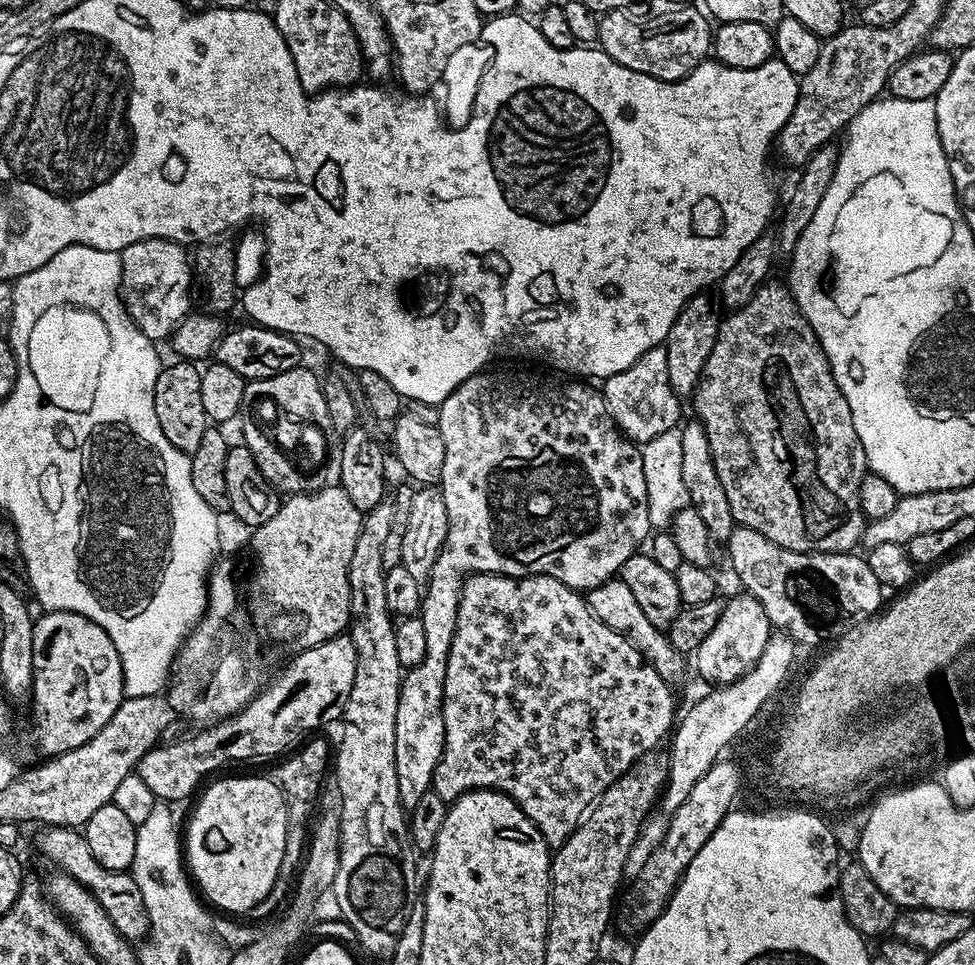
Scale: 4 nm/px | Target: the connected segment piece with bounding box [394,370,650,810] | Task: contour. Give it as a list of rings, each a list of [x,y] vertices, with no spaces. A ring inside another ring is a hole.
[[[485,370],[476,372],[466,382],[457,386],[451,394],[438,406],[442,443],[446,446],[446,462],[442,462],[442,478],[438,485],[442,498],[446,498],[446,518],[448,533],[446,542],[438,554],[438,562],[434,562],[432,575],[428,577],[422,588],[420,598],[419,618],[422,631],[426,634],[426,654],[418,666],[407,669],[403,673],[398,694],[398,722],[394,722],[394,762],[398,770],[398,794],[400,803],[405,809],[411,810],[422,794],[432,787],[434,770],[444,753],[444,687],[446,686],[446,662],[450,658],[450,642],[456,629],[456,615],[460,601],[460,587],[464,579],[476,572],[493,572],[499,576],[549,576],[558,578],[558,582],[567,588],[587,590],[602,582],[613,579],[620,568],[631,555],[639,553],[640,543],[650,536],[648,522],[648,499],[646,498],[646,474],[642,474],[642,454],[640,448],[629,440],[617,428],[608,412],[603,395],[592,388],[587,388],[584,382],[568,382],[547,380],[544,376],[535,376],[532,372],[492,372]]]

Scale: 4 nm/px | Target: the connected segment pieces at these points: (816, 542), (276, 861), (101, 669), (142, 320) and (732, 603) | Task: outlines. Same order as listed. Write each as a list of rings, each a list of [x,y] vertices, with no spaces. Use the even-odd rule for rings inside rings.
[[[765,282],[742,307],[729,311],[720,321],[720,329],[716,335],[714,346],[710,350],[710,358],[706,358],[706,366],[700,375],[696,391],[690,397],[690,403],[696,407],[695,419],[706,430],[706,438],[710,442],[710,450],[714,458],[714,470],[718,470],[718,479],[722,481],[722,490],[726,490],[726,499],[730,502],[733,521],[741,528],[758,530],[770,542],[795,552],[850,552],[864,539],[866,517],[860,505],[860,483],[869,472],[868,459],[862,450],[862,442],[858,438],[858,430],[854,430],[854,418],[850,410],[850,402],[842,394],[838,382],[832,373],[830,362],[814,334],[814,330],[800,313],[800,307],[791,291],[780,284]]]
[[[267,775],[228,776],[225,780],[214,781],[206,788],[199,793],[200,801],[188,820],[188,832],[186,828],[186,864],[190,869],[191,879],[198,885],[206,900],[208,895],[209,905],[217,904],[224,912],[251,913],[252,908],[258,906],[258,902],[262,902],[266,894],[270,894],[282,866],[288,825],[288,807],[284,795]]]
[[[48,610],[40,615],[35,617],[34,678],[30,700],[36,706],[32,714],[36,719],[36,748],[45,752],[45,757],[51,758],[90,742],[90,738],[94,738],[94,734],[98,734],[98,730],[102,730],[102,726],[106,726],[110,718],[114,718],[114,710],[118,710],[126,697],[118,650],[114,650],[110,634],[106,634],[106,630],[98,626],[98,622],[90,622],[90,618],[82,618],[82,614],[73,612]]]
[[[146,238],[120,253],[120,295],[124,309],[138,330],[153,342],[167,341],[194,304],[194,273],[190,252],[183,244],[162,238]]]
[[[744,594],[748,596],[732,596],[727,597],[722,614],[718,618],[718,622],[714,626],[714,630],[710,630],[710,634],[706,634],[706,638],[699,646],[696,647],[694,659],[696,659],[696,668],[700,671],[700,676],[704,680],[709,680],[709,685],[723,686],[725,684],[735,684],[743,681],[749,675],[748,671],[752,667],[761,663],[762,657],[769,647],[768,635],[774,632],[773,621],[769,618],[769,609],[762,606],[762,602],[755,595]]]

